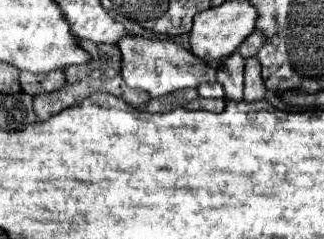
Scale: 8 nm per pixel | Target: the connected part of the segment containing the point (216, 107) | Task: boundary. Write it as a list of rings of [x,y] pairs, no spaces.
[[[200,99],[200,109],[212,111],[212,113],[222,113],[226,107],[224,99]]]

